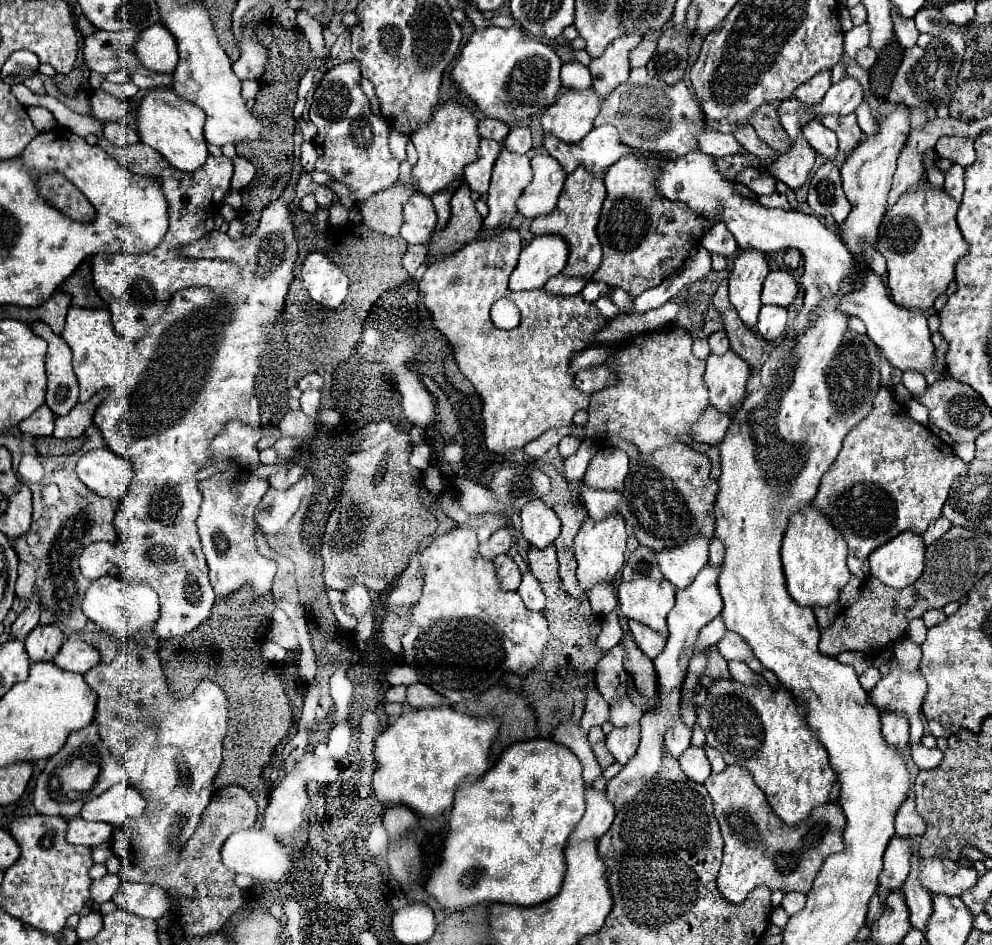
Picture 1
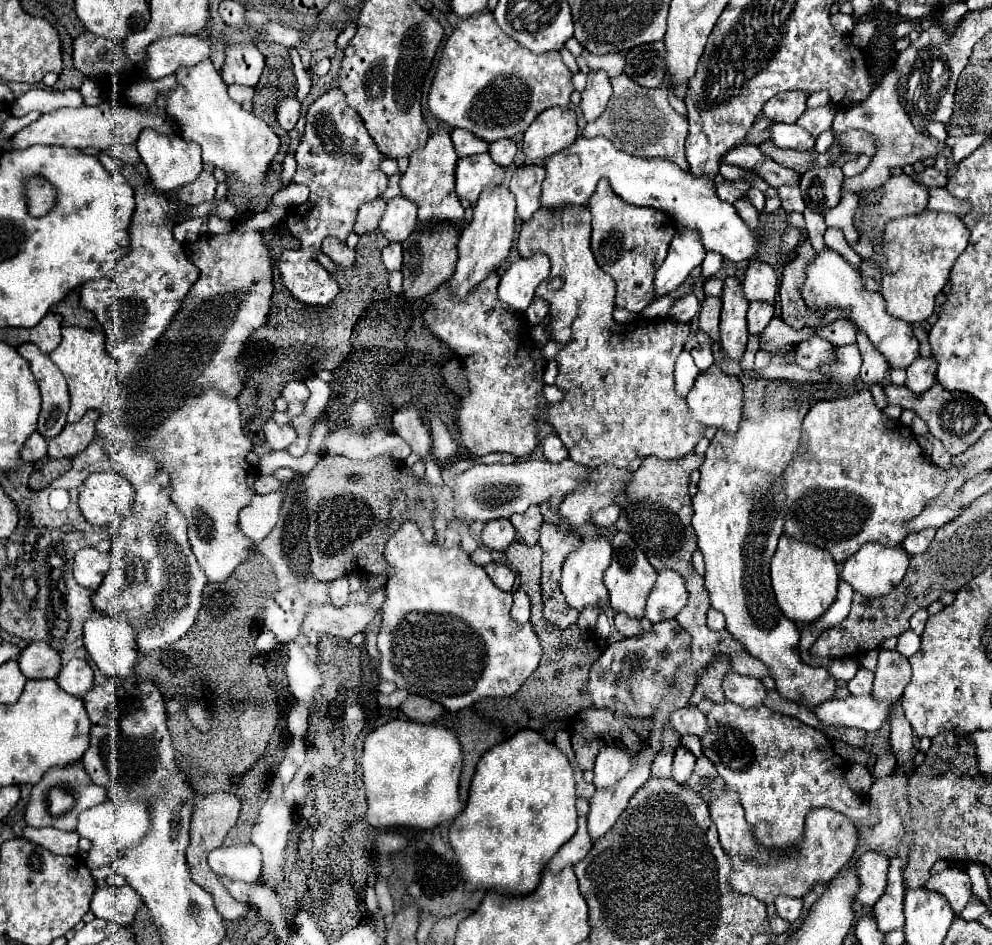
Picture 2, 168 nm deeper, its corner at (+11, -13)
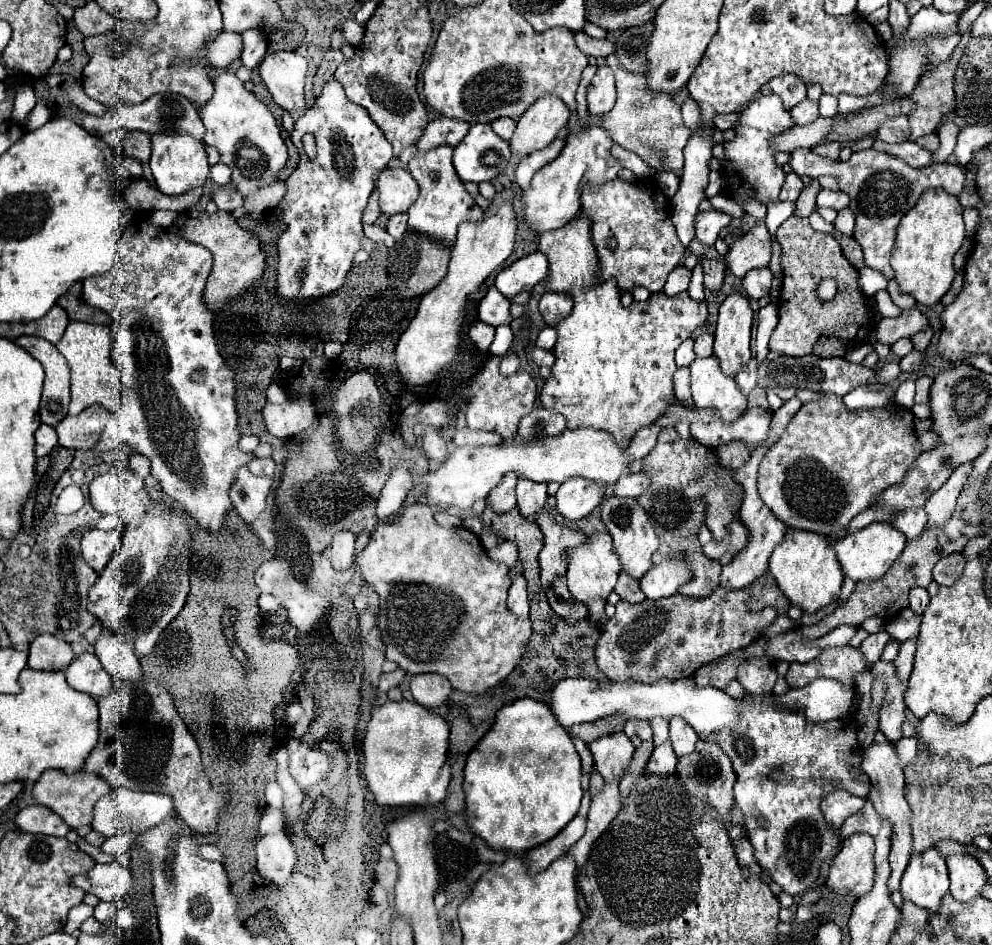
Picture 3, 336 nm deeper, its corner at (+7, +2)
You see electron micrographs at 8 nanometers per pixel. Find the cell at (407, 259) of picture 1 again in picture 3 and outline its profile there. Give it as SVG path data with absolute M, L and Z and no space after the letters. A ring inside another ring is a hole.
M406 213L390 215L390 217L388 217L388 223L386 223L386 231L388 231L396 241L400 241L400 239L404 237L404 231L408 229L406 221L408 221L408 215L406 215Z

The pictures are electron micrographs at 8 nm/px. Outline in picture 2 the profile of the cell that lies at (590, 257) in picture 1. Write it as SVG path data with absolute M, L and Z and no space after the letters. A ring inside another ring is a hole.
M562 206L558 210L540 208L532 216L532 220L522 224L516 248L524 258L542 252L552 262L550 276L544 284L538 286L536 296L548 300L552 316L550 328L554 328L554 340L566 346L556 356L556 386L566 392L566 398L560 404L546 406L546 420L552 424L558 438L568 448L570 460L574 460L576 464L584 464L586 468L612 464L626 469L636 458L656 456L658 460L680 460L682 456L690 454L706 430L706 426L692 420L686 408L686 400L674 388L676 358L684 348L690 326L666 318L664 322L658 318L646 322L638 319L630 324L614 322L614 280L598 268L590 252L588 206Z

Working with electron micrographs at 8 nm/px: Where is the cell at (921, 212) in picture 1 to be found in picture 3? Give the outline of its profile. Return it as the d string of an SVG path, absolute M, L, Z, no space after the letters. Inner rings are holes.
M928 189L916 203L914 209L910 209L900 225L898 225L898 233L896 233L896 241L894 241L894 247L892 247L892 257L890 257L890 265L896 273L896 281L902 285L902 291L914 295L914 299L920 303L920 305L934 305L942 299L942 295L950 289L950 283L956 275L956 269L954 269L954 255L956 251L960 249L964 241L964 219L962 219L962 205L960 201L946 193L944 189Z

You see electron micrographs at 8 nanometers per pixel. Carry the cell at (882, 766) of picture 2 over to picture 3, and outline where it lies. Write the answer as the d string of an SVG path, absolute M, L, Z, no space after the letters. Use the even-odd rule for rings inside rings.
M884 741L884 743L872 743L870 747L864 749L864 759L862 759L862 769L864 773L870 777L870 793L868 793L868 799L872 801L874 809L880 813L880 817L886 817L890 823L892 823L892 851L890 851L890 867L892 867L892 875L890 875L890 891L896 891L900 889L900 879L902 879L902 873L908 865L908 859L910 859L910 853L912 853L912 829L910 829L910 805L904 797L904 773L898 765L898 757L894 753L894 747Z

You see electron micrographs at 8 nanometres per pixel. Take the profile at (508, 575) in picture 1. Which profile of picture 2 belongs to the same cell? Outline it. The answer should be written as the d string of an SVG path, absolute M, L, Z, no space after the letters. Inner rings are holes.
M490 562L490 564L484 566L484 570L486 570L486 574L492 578L492 582L494 582L500 590L504 590L504 592L510 592L510 590L512 590L512 584L514 584L514 572L512 572L508 566Z

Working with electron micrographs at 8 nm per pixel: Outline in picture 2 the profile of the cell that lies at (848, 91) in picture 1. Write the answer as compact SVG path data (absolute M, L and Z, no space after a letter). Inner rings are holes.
M826 104L826 106L820 106L820 108L808 108L798 118L798 124L802 128L806 128L812 136L818 136L824 130L830 130L832 128L834 116L836 116L836 106L834 104Z

